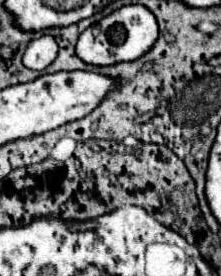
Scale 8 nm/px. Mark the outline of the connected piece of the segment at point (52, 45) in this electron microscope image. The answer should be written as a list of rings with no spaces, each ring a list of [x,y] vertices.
[[[44,35],[40,39],[34,39],[26,53],[24,53],[24,65],[28,69],[46,69],[58,55],[58,45],[50,35]]]

